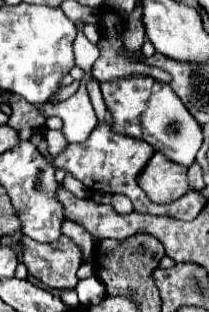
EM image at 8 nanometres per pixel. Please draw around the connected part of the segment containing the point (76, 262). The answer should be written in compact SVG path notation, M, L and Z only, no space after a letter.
M60 236L52 244L40 244L32 238L22 238L24 266L30 276L54 290L72 290L78 284L76 270L84 262L82 250L68 236Z

